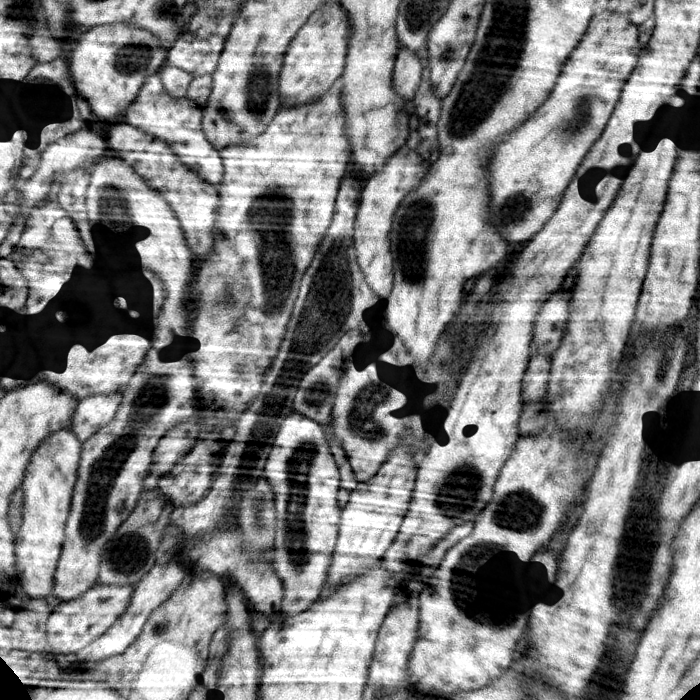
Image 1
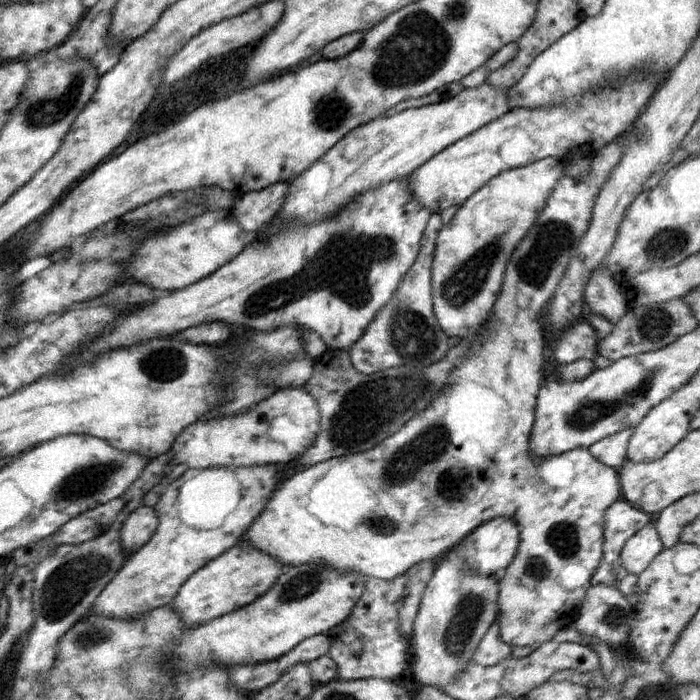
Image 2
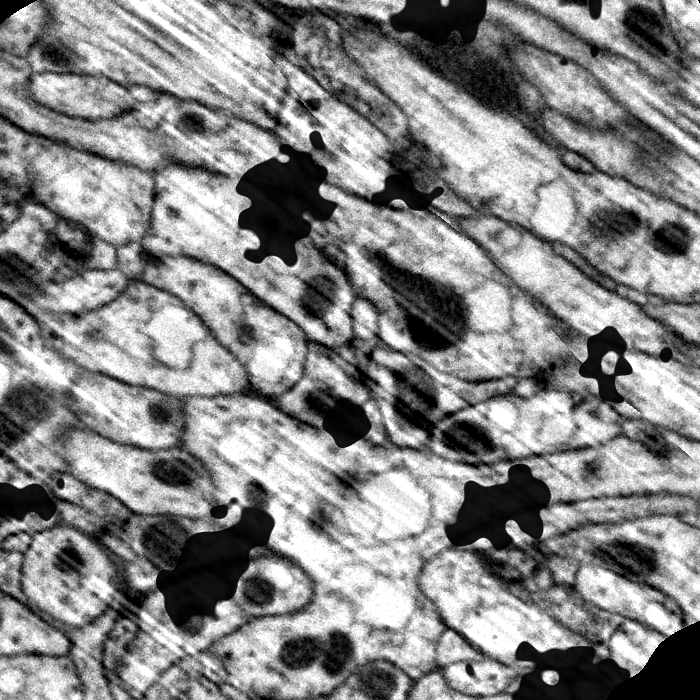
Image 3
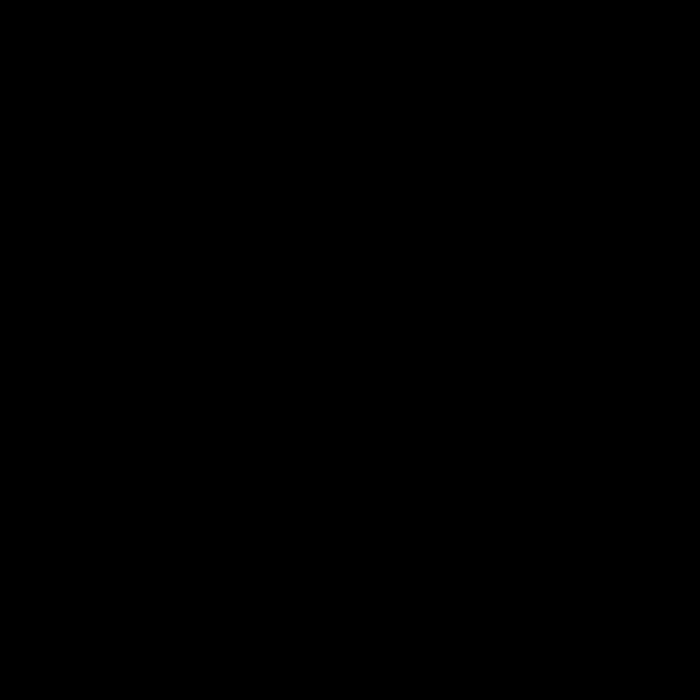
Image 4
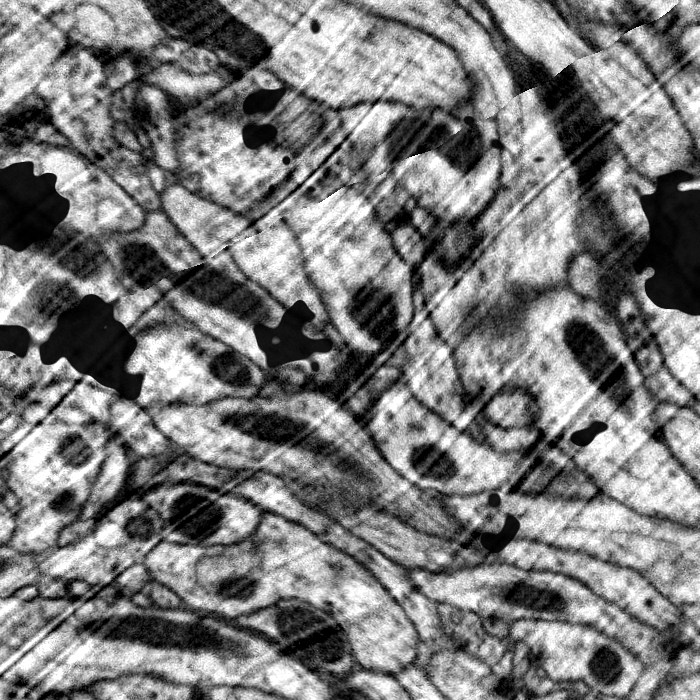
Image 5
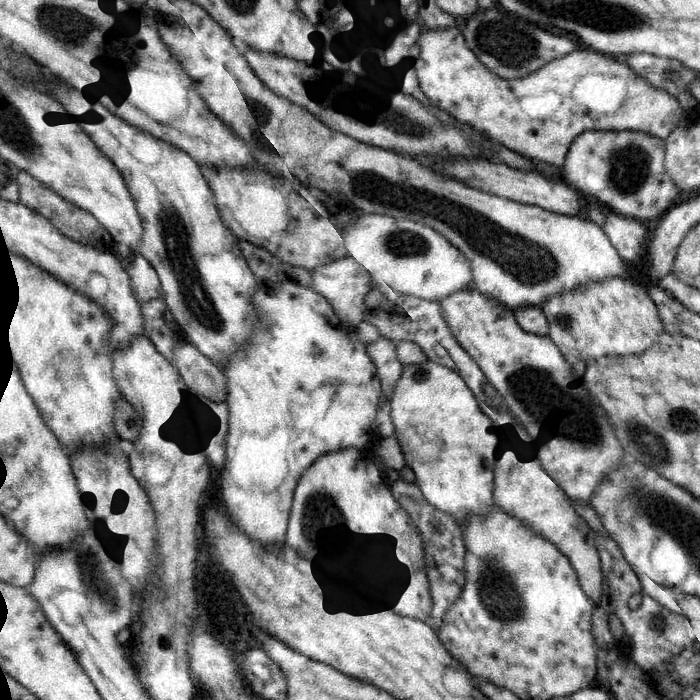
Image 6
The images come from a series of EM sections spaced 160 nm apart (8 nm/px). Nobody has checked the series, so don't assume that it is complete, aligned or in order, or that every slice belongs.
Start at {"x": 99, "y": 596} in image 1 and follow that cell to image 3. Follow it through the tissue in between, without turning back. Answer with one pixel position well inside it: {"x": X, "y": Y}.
{"x": 642, "y": 657}

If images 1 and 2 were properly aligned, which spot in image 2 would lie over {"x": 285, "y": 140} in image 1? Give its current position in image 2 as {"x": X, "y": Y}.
{"x": 287, "y": 556}

